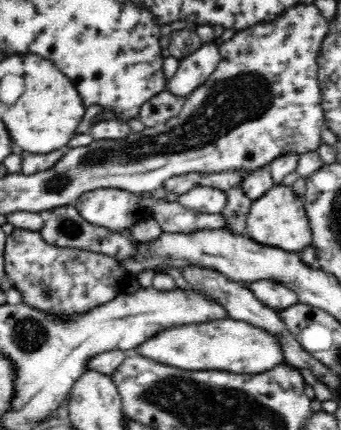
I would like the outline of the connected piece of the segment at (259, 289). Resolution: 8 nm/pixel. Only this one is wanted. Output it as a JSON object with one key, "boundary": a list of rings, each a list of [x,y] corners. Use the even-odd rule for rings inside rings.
{"boundary":[[[256,280],[256,282],[245,284],[254,296],[277,312],[284,312],[285,308],[299,302],[297,294],[281,282],[274,280]]]}

